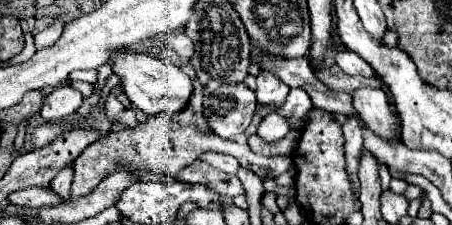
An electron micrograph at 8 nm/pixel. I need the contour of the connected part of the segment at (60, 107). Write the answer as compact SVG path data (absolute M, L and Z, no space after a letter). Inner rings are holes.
M59 86L49 96L43 98L41 116L47 122L61 120L61 118L77 112L79 106L81 106L81 102L83 102L83 96L81 96L79 90L75 90L71 86Z

